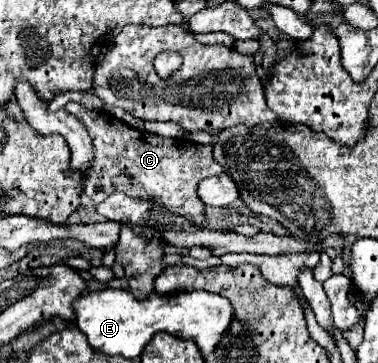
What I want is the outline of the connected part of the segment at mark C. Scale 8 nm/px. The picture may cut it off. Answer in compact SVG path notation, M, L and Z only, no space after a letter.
M69 102L65 110L73 112L93 138L95 158L85 178L85 194L95 204L103 202L113 192L123 192L131 198L151 200L155 208L165 208L173 214L185 216L199 228L205 226L205 204L195 196L195 186L199 180L223 172L223 166L211 156L211 146L195 144L185 138L161 138L145 130L135 130L107 112L87 110L75 102Z

